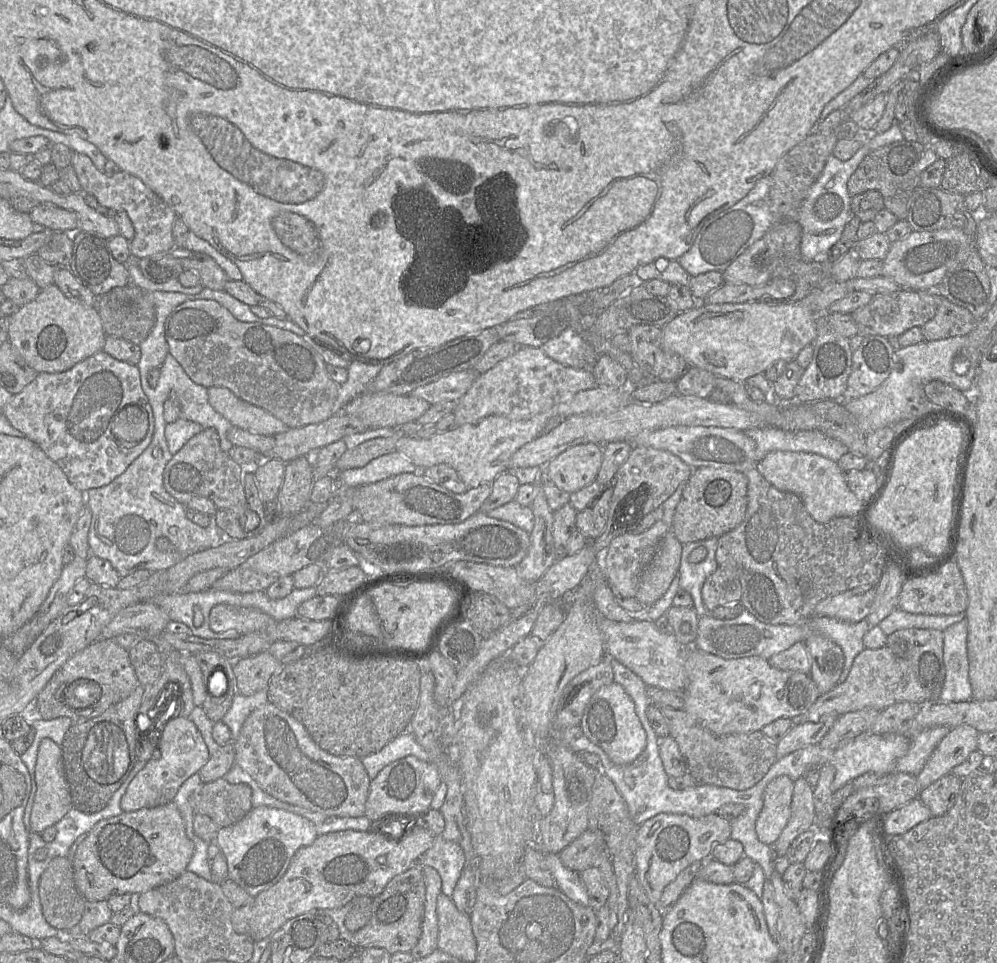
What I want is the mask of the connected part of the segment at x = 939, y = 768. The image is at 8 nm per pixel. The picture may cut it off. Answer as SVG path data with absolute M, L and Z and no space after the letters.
M960 725L950 729L941 740L916 776L920 791L951 773L952 769L963 763L971 752L977 750L979 732L970 725Z

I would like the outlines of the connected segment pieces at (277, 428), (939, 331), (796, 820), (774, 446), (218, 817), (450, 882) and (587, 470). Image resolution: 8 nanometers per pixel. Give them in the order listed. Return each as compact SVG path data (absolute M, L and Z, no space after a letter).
M219 386L208 388L208 402L233 427L273 437L289 429L268 411L238 398L228 388Z
M942 297L934 317L926 322L921 330L926 341L941 340L965 336L974 329L977 322L978 319L967 309Z
M802 776L794 781L790 817L779 838L772 845L774 857L785 856L795 838L807 830L814 829L814 822L813 788Z
M766 426L748 429L744 433L755 441L756 463L772 451L814 453L835 462L848 452L843 443L819 430L783 431Z
M224 778L202 783L190 796L195 814L212 819L218 828L236 824L252 806L252 791L246 784L231 784Z
M438 835L419 861L437 870L442 881L441 892L451 897L465 867L466 857L461 846Z
M595 443L573 446L545 466L543 478L569 494L577 492L596 480L602 455L602 447Z

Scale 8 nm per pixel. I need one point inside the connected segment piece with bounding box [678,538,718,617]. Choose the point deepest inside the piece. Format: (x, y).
(692, 576)

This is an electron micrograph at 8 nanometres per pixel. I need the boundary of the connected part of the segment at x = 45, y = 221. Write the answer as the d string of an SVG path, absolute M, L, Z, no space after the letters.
M43 203L34 207L30 216L36 225L43 226L53 231L74 233L78 230L77 215L52 203Z

